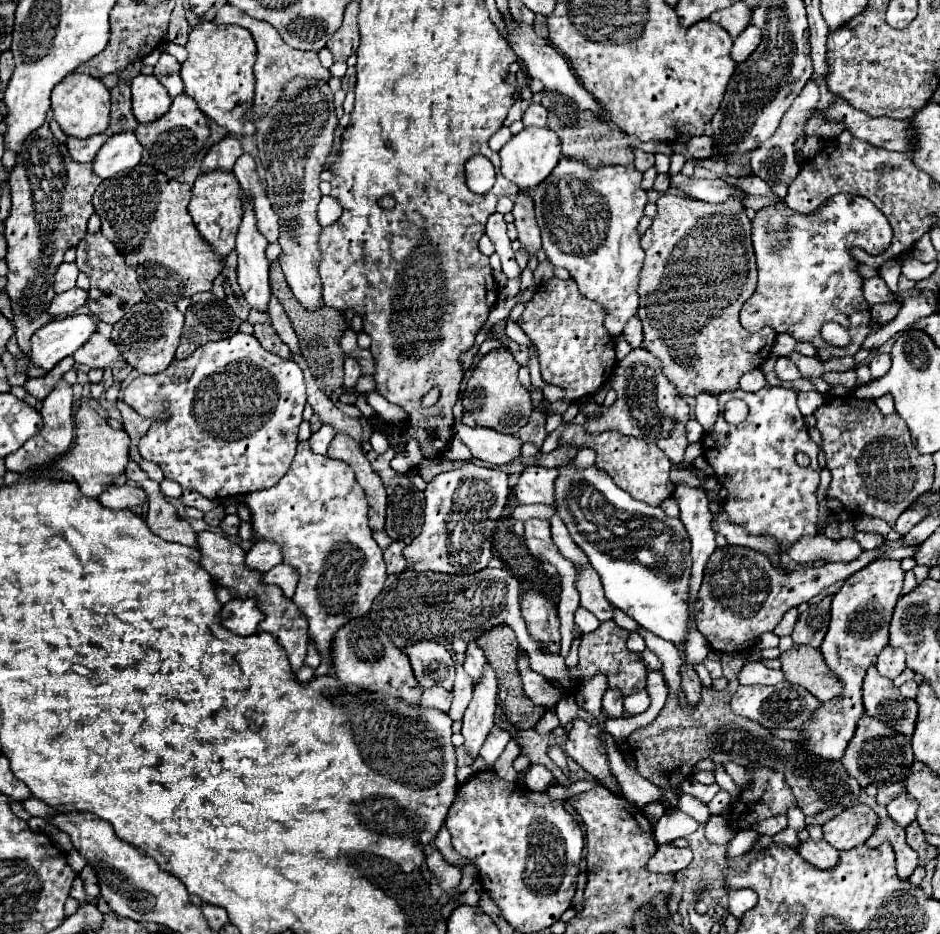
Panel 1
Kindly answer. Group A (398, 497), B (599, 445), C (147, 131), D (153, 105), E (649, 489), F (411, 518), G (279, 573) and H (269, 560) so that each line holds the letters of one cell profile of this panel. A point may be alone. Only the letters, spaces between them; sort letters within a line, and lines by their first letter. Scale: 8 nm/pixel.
A F
B E
C
D
G
H

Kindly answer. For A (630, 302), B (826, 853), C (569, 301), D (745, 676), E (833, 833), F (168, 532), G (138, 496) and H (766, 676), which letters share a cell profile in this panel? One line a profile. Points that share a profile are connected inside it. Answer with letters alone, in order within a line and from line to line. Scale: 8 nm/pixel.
A
B
C
D H
E
F
G

